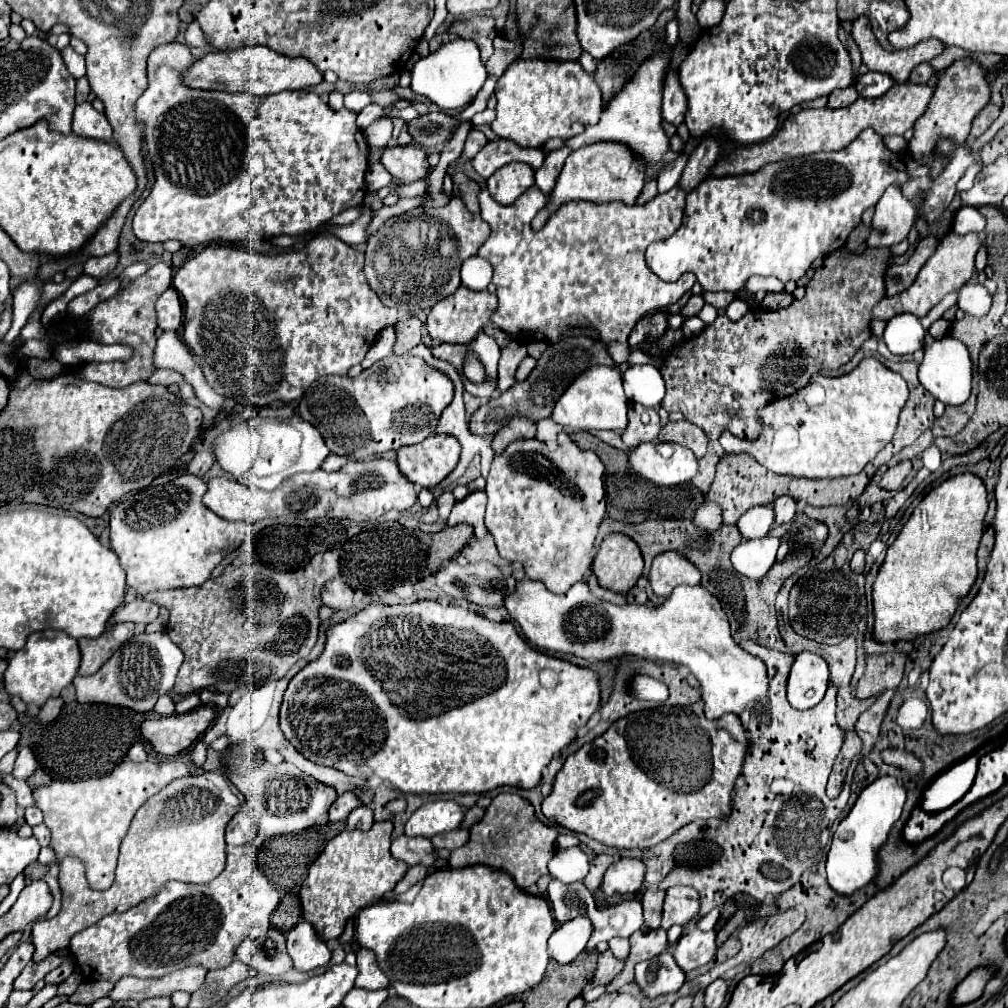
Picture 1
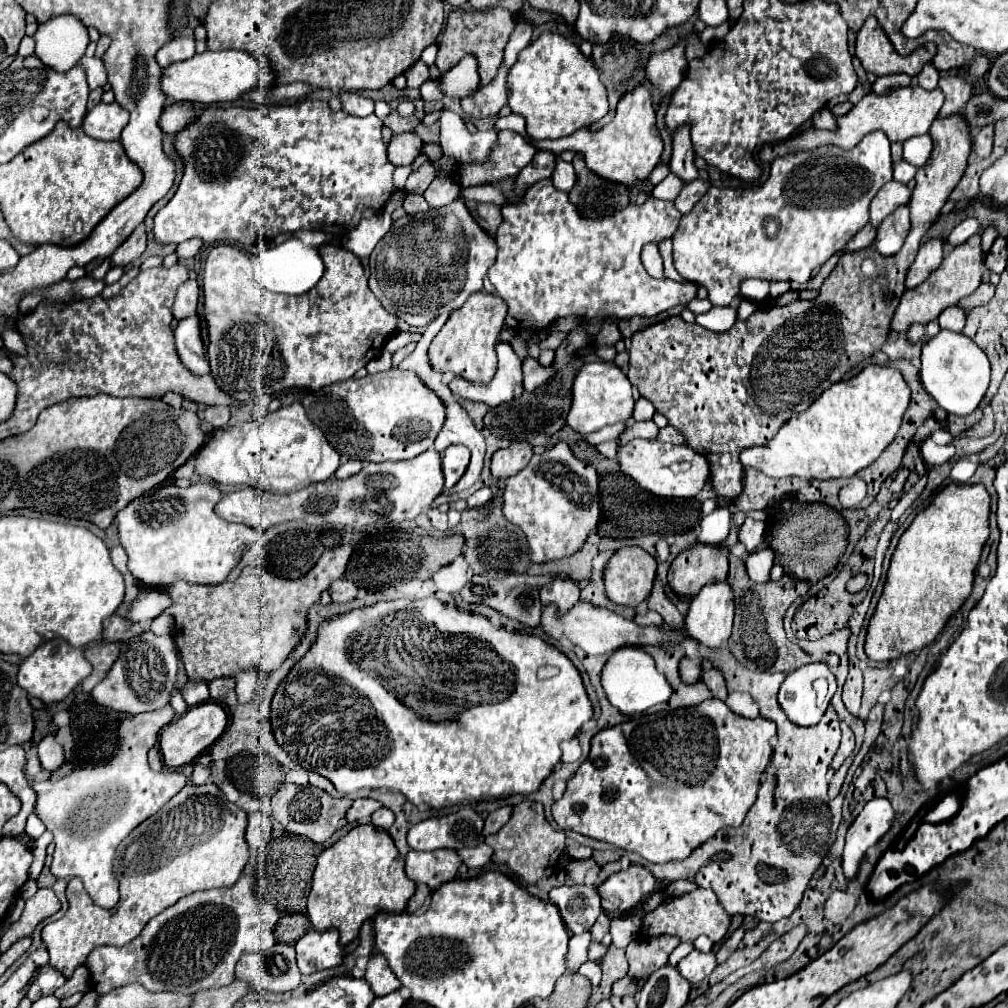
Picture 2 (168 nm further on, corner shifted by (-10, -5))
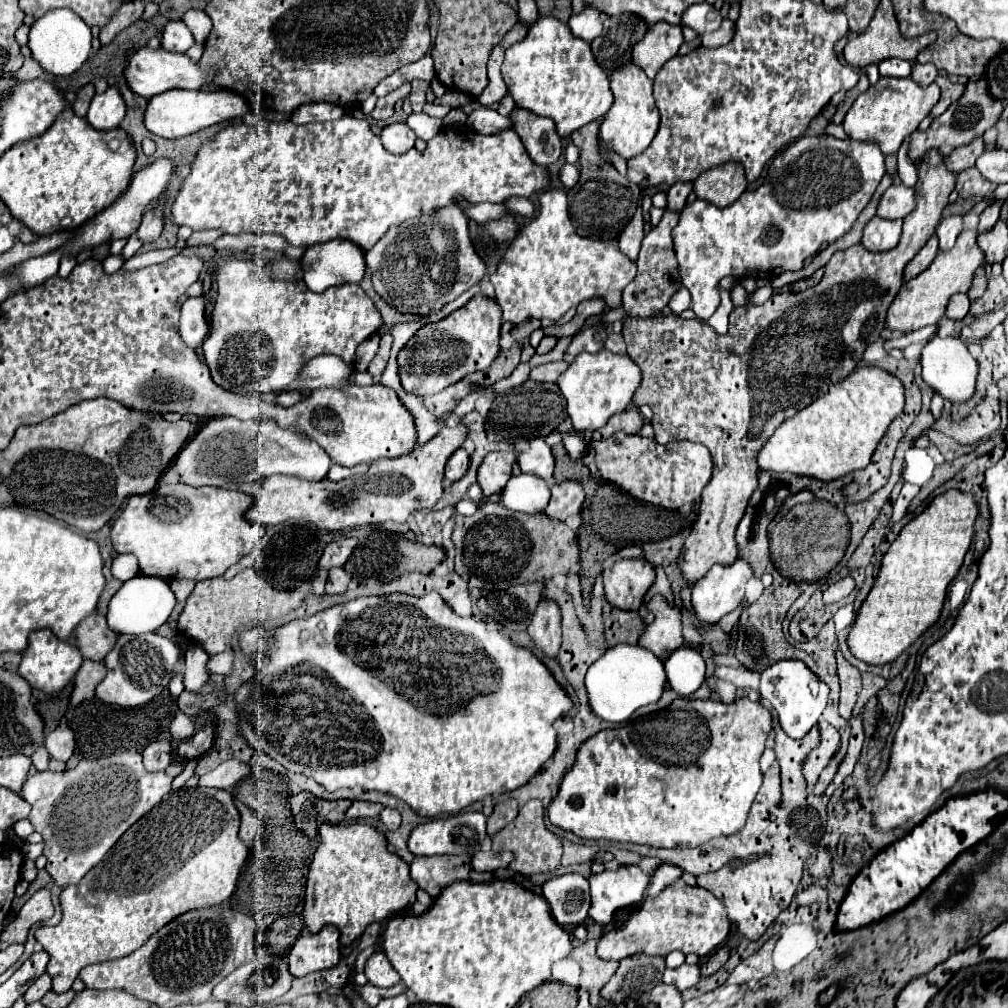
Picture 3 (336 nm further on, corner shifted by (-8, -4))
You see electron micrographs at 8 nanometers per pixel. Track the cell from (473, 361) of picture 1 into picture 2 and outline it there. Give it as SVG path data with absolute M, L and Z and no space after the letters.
M477 292L467 298L467 302L453 310L441 332L429 346L429 358L433 368L443 372L453 372L475 384L489 384L497 372L495 344L507 316L507 306L501 296Z

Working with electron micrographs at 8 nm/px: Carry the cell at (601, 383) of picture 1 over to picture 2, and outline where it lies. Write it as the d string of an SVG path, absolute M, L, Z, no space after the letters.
M591 362L585 364L573 382L573 402L571 410L567 414L567 424L581 434L591 434L601 430L607 424L615 422L629 422L633 418L633 394L631 394L631 382L629 378L621 372L621 368L613 364L601 364L601 362Z

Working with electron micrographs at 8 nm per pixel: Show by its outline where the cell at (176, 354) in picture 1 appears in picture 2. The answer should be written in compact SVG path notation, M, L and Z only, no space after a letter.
M189 316L179 322L175 330L175 348L183 366L197 376L209 374L209 362L205 360L205 346L201 340L199 316Z

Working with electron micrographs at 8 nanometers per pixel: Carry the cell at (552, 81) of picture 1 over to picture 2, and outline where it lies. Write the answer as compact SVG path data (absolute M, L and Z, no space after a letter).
M543 34L529 44L507 74L509 108L525 118L527 136L533 140L557 140L571 136L583 126L591 126L609 112L607 90L599 74L581 50L567 38Z

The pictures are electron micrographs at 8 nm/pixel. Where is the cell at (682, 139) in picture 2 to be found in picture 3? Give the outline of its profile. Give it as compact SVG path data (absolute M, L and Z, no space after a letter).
M677 183L667 191L667 211L679 213L685 207L687 195L691 193L691 183Z

